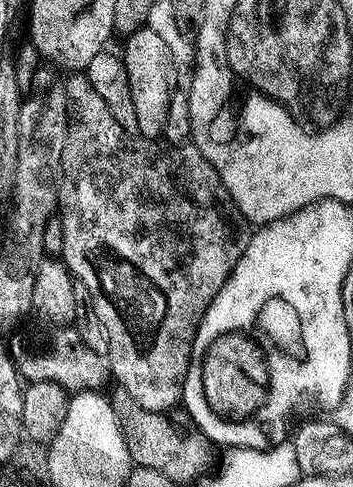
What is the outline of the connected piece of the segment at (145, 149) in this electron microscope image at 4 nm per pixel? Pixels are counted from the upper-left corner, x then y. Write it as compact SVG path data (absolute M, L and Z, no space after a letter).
M71 73L66 76L67 83L62 84L63 93L67 97L67 132L59 158L61 172L61 186L59 187L59 202L57 204L57 217L61 221L63 230L62 262L67 264L67 270L87 290L91 298L93 309L105 325L107 334L106 361L110 371L119 382L118 386L150 411L170 412L170 407L179 407L183 397L183 378L191 364L191 350L193 341L197 337L197 329L209 309L209 305L217 297L225 281L233 273L237 261L245 253L247 243L253 234L247 218L240 213L237 205L229 197L217 169L209 165L205 156L194 145L162 145L158 142L136 137L132 132L121 129L117 121L113 121L113 113L109 113L109 105L101 101L97 89L87 80L86 74Z

